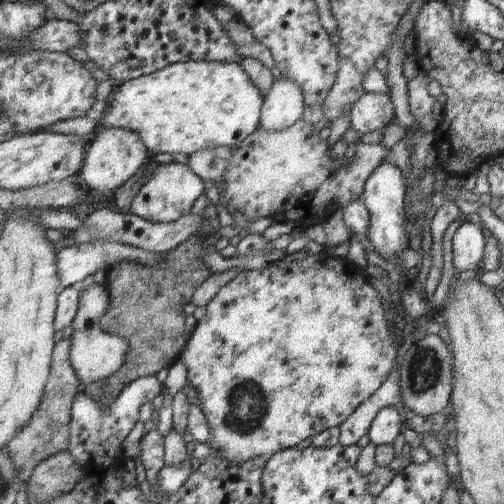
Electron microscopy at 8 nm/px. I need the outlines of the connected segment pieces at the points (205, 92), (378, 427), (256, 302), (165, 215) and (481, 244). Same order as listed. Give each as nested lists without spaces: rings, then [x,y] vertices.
[[[186,61],[168,65],[152,74],[118,84],[109,99],[108,110],[102,123],[106,128],[124,128],[137,132],[151,157],[160,152],[182,153],[188,157],[198,150],[207,148],[238,146],[242,140],[259,129],[264,99],[238,61]]]
[[[392,406],[380,409],[372,420],[368,436],[376,447],[384,444],[394,444],[394,440],[404,431],[403,413]]]
[[[322,250],[315,255],[308,255],[303,260],[279,260],[269,264],[266,268],[242,271],[230,280],[226,286],[220,288],[214,298],[206,305],[206,314],[197,321],[193,331],[188,333],[187,344],[181,352],[179,359],[186,366],[187,382],[196,392],[196,401],[200,410],[206,416],[210,426],[212,438],[206,444],[217,452],[220,460],[230,464],[242,464],[254,458],[266,458],[267,454],[294,448],[296,444],[312,438],[332,426],[338,426],[356,410],[367,398],[370,398],[390,376],[392,367],[396,362],[396,352],[401,346],[398,326],[386,320],[386,310],[382,304],[382,297],[378,290],[368,282],[365,269],[354,266],[352,262],[343,258],[336,258],[328,250]]]
[[[170,162],[168,164],[156,164],[154,172],[147,177],[138,194],[134,196],[130,204],[130,213],[135,213],[140,218],[150,222],[170,223],[179,217],[190,215],[194,202],[207,190],[207,183],[196,176],[188,165]]]
[[[462,223],[452,239],[453,266],[460,274],[475,273],[484,258],[486,248],[485,229],[482,224]]]

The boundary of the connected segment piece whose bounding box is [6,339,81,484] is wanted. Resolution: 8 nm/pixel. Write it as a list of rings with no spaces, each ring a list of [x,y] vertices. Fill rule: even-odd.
[[[62,339],[54,345],[49,379],[30,424],[22,432],[18,432],[6,446],[8,456],[16,468],[16,480],[20,480],[22,484],[29,480],[37,464],[58,452],[68,451],[71,406],[80,383],[70,364],[70,339]]]

